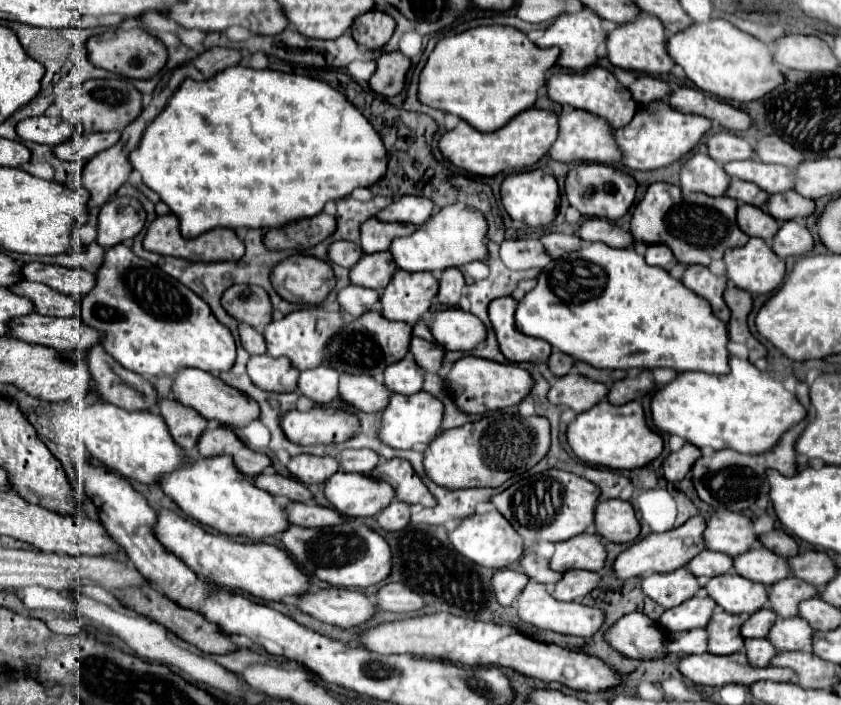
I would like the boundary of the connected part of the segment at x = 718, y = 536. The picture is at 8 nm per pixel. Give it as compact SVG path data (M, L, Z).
M716 510L714 514L704 514L708 528L704 532L706 546L728 556L738 556L758 544L758 534L752 528L752 520L744 514L730 510Z

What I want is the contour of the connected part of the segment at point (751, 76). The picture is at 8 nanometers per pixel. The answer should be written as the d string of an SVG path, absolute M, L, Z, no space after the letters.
M710 20L708 24L694 22L668 40L668 52L700 90L720 100L752 102L786 82L784 72L774 64L772 48L726 20Z

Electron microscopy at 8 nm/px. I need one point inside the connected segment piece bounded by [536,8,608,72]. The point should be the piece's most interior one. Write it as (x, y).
(578, 35)

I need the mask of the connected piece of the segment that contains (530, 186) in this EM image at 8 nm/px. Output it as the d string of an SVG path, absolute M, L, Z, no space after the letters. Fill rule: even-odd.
M528 170L528 172L516 172L506 176L506 180L502 182L502 204L506 208L506 212L510 214L512 220L524 222L532 228L538 226L546 226L550 224L560 208L560 188L556 178L550 172L544 170Z

